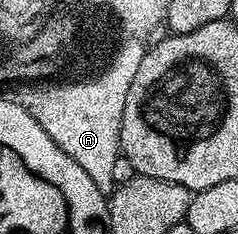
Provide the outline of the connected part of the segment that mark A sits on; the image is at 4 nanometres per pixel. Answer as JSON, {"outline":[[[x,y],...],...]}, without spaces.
{"outline":[[[126,45],[111,69],[87,77],[81,85],[60,84],[48,86],[46,93],[27,103],[29,114],[49,135],[53,142],[70,155],[79,167],[95,182],[106,197],[116,189],[114,179],[115,162],[121,155],[121,129],[123,108],[126,107],[127,92],[139,71],[143,54],[139,47]]]}

